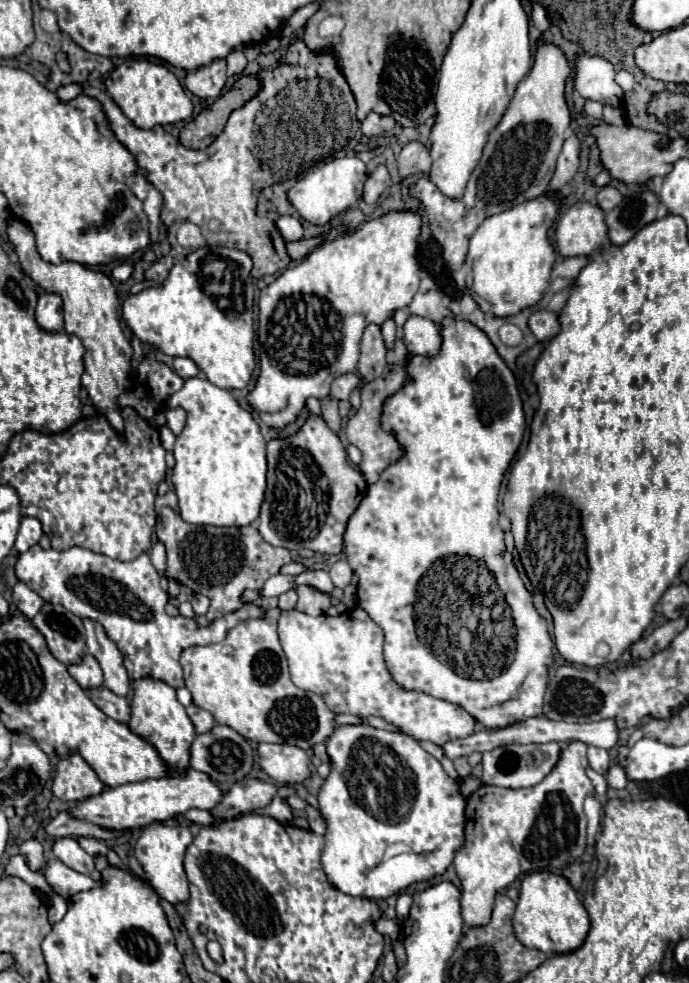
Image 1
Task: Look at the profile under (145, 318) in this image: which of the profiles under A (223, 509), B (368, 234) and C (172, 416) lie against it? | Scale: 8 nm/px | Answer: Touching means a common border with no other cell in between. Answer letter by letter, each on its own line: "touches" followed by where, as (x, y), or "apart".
A: touches (216, 385)
B: touches (255, 324)
C: apart

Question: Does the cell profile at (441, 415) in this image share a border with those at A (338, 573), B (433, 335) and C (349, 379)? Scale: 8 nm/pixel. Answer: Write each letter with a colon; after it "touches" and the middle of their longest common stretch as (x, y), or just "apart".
A: touches (349, 565)
B: touches (438, 349)
C: apart

